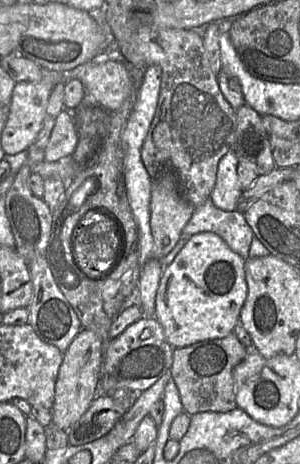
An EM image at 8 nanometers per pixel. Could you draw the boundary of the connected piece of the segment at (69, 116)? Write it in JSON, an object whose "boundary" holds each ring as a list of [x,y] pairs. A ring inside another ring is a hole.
{"boundary":[[[63,110],[55,120],[45,148],[44,160],[53,162],[72,155],[78,144],[78,132],[72,111]]]}

